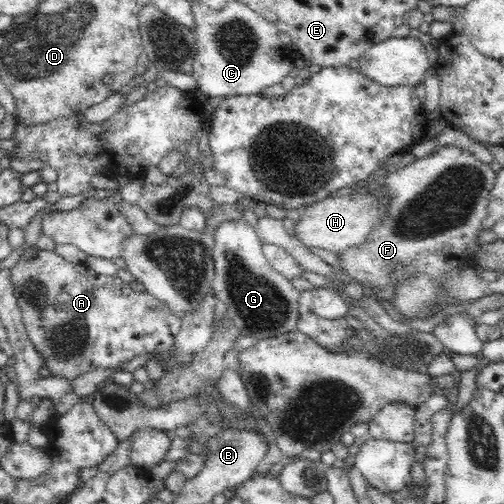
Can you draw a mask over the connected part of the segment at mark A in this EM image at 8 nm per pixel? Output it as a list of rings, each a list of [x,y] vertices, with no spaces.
[[[35,245],[26,248],[17,264],[11,268],[11,281],[30,343],[36,348],[49,376],[59,377],[63,381],[75,380],[97,369],[116,371],[136,356],[168,351],[181,329],[179,317],[151,294],[135,292],[119,276],[98,275],[86,264],[72,265],[54,250],[42,251]]]

